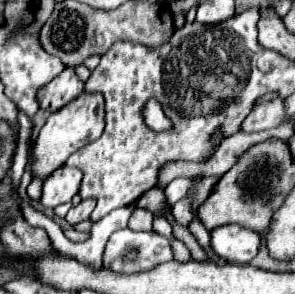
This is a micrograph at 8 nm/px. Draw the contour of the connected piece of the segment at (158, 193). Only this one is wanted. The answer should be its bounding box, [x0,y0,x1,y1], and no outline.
[136,188,171,213]

